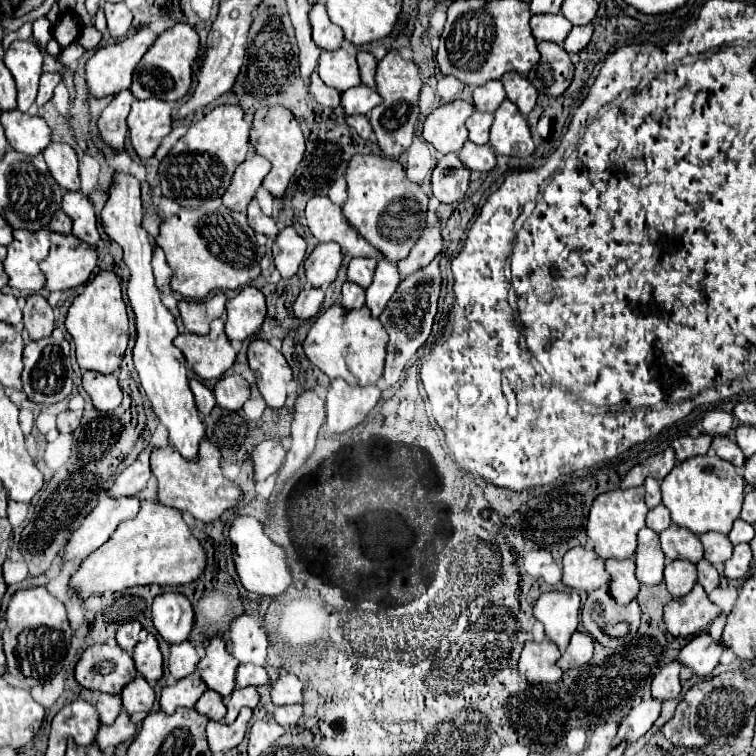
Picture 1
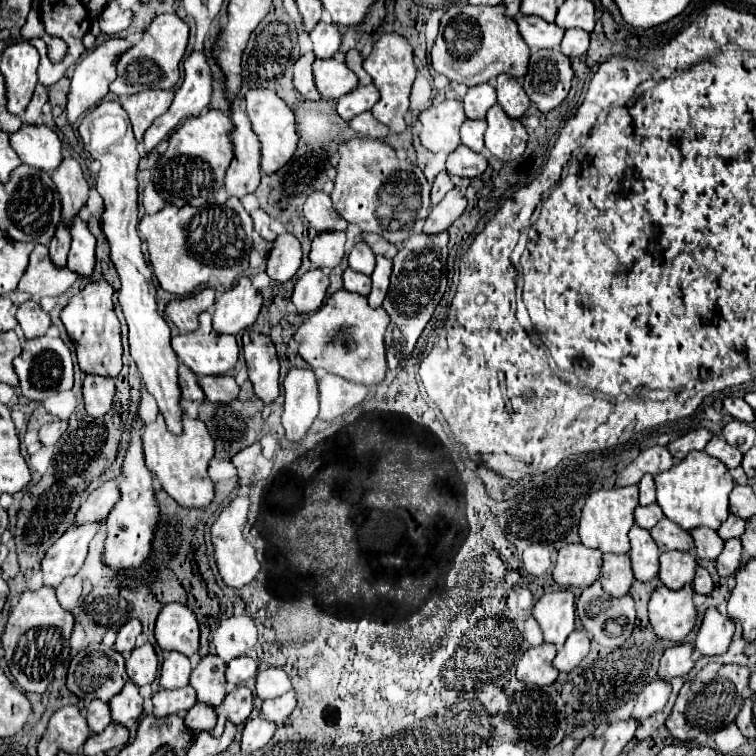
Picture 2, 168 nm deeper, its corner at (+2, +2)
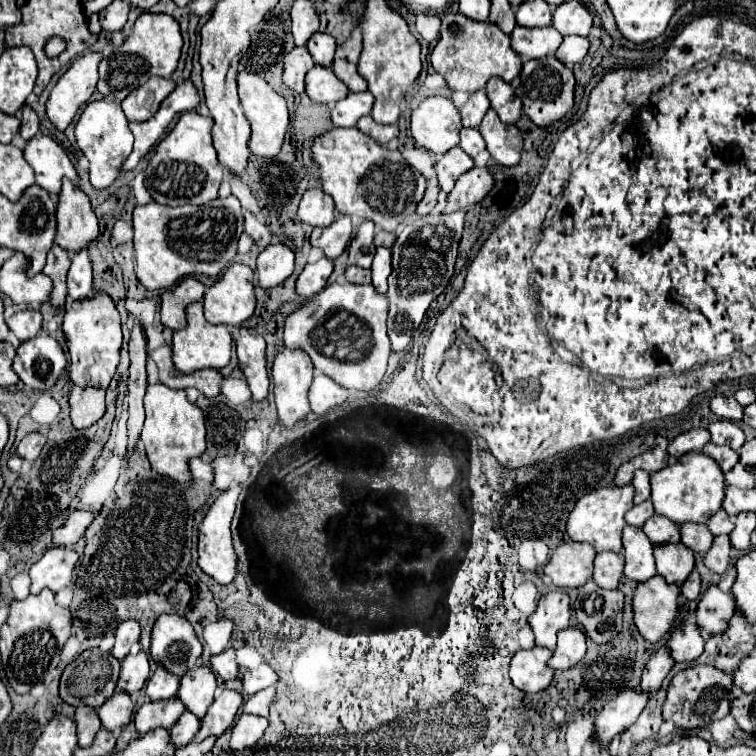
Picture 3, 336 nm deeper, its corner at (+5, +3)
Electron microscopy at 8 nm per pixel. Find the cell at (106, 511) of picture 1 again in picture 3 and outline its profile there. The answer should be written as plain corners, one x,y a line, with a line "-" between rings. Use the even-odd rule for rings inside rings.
49,547
41,559
29,569
31,575
31,593
39,593
49,587
59,591
61,587
73,581
73,571
77,565
77,551
69,547

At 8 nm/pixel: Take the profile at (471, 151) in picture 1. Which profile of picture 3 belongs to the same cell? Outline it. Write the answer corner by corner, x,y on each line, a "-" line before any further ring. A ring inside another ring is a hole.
453,147
451,151
447,151
435,165
441,189
449,193
453,189
455,181
463,173
467,173
471,167
473,167
473,159
461,147

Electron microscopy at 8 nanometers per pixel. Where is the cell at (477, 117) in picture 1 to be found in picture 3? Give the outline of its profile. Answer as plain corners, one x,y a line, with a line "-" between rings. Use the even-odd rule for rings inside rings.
475,127
461,129
461,143
459,145
469,157
477,157
481,151
485,151
485,141
483,141
479,129
475,129

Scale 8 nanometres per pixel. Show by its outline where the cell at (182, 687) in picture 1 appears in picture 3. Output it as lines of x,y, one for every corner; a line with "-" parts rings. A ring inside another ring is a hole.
161,699
161,701
149,701
139,707
135,713
135,725
139,733
147,733
155,727
167,727
171,729
179,715
185,711
185,705
181,699

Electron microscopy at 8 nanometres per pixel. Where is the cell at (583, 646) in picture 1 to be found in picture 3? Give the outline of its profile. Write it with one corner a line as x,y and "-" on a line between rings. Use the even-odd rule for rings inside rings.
567,627
559,631
557,649
549,659
549,667
569,669
583,657
585,657
585,633
579,627

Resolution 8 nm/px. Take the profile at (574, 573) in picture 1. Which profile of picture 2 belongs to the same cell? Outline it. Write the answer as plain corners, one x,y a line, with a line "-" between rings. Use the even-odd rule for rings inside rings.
566,544
558,550
552,578
564,588
586,588
596,582
602,568
602,552
582,544

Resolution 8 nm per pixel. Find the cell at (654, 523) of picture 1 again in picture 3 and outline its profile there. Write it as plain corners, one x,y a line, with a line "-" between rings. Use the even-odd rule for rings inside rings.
643,501
639,505
635,505
631,511
627,511
625,515
625,521
633,527
643,527
643,523
647,519
651,519
651,515
655,515
655,509
653,509
653,503
651,501

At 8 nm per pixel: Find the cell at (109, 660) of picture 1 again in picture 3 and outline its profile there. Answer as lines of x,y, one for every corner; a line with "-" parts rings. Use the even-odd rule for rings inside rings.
87,649
83,651
73,663
69,663
61,675
61,699
73,707
89,705
89,707
101,707
115,691
119,677
119,661
111,653
103,653
101,649

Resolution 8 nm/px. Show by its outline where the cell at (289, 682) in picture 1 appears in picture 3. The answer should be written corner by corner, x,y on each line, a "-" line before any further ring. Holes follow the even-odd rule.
267,663
259,665
257,669
247,671
241,679
243,679
243,693
249,695
249,697
255,695
255,693
261,691
261,689
267,689
267,687
277,685
277,681
279,681
277,673
275,673

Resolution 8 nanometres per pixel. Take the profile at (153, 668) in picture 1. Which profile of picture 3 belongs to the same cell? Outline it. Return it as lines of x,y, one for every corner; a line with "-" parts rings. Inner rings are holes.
139,651
137,655
127,655
121,661
121,675
117,681
117,687
127,693
137,693
149,679
149,657
145,651

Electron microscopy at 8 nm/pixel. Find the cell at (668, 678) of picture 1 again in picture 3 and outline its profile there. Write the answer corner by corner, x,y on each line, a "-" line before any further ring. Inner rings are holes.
687,619
683,625
679,625
667,641
667,649
675,663
695,661
703,653
703,645
705,639
697,629
695,619

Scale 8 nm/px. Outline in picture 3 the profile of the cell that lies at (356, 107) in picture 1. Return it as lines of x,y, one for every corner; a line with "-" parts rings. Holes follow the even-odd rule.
371,91
363,93
349,93
345,99
341,99
333,111
331,111
331,121
335,127
355,127
359,117
369,115
373,107
373,95

